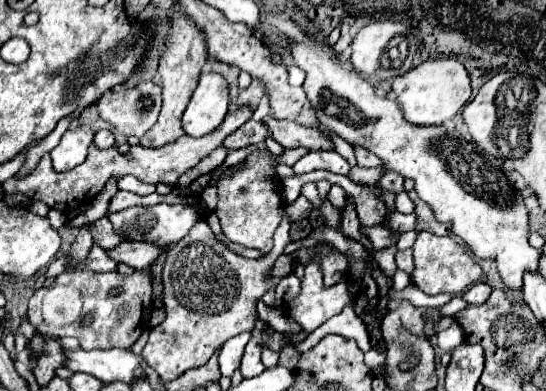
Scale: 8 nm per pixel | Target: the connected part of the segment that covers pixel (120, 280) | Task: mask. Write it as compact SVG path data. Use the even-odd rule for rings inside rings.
M86 223L80 227L80 233L70 249L70 257L72 257L72 267L60 277L62 285L74 285L82 299L84 299L84 307L82 307L82 315L80 321L74 321L66 327L60 327L58 333L54 333L54 337L76 337L82 345L82 349L90 351L90 349L130 349L136 339L142 335L142 331L148 325L150 313L152 313L152 281L148 273L142 271L134 271L132 275L100 275L100 273L92 273L80 267L80 261L88 255L90 247L92 247L92 235L90 235L90 227L92 223Z

